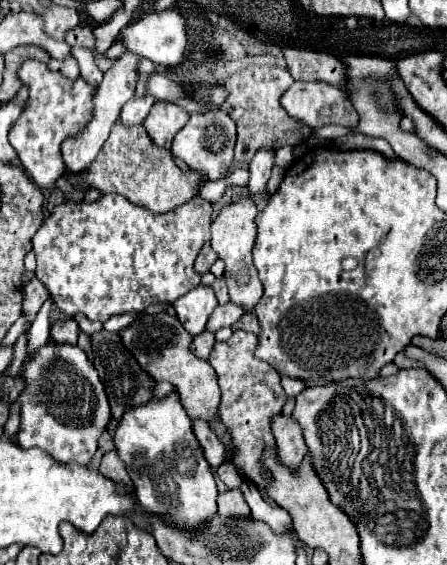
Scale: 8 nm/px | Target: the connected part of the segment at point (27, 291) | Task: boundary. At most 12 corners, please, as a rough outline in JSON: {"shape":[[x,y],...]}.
{"shape":[[37,277],[23,286],[22,312],[35,319],[49,291]]}

